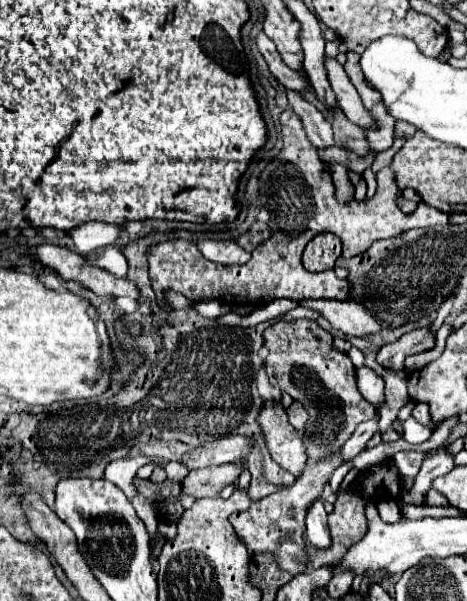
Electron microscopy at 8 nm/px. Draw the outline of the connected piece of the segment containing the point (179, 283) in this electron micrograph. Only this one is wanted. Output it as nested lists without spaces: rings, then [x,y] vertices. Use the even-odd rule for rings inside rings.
[[[286,123],[284,149],[280,151],[278,161],[266,165],[262,173],[262,189],[272,195],[266,201],[272,213],[272,219],[268,221],[272,237],[254,249],[252,259],[246,265],[228,267],[212,263],[202,257],[192,241],[186,239],[170,239],[150,247],[150,281],[162,309],[170,309],[164,301],[166,291],[176,291],[190,299],[208,297],[238,305],[262,305],[274,299],[350,299],[350,281],[338,279],[332,271],[310,273],[302,267],[302,251],[312,237],[324,231],[338,235],[342,241],[342,257],[350,259],[362,255],[378,239],[390,239],[416,227],[448,225],[448,213],[424,203],[418,203],[418,209],[412,215],[404,215],[396,203],[402,189],[398,189],[390,167],[384,167],[378,173],[378,191],[372,199],[360,203],[352,199],[346,205],[338,203],[332,177],[330,173],[324,173],[324,163],[316,155],[316,147],[310,145],[308,139],[302,139],[302,123]]]

